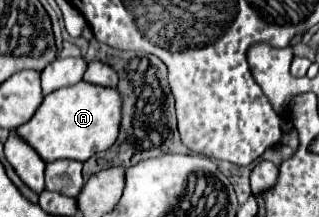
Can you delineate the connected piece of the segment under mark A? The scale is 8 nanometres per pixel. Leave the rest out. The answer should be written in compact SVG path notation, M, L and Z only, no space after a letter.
M79 81L73 87L63 87L45 95L41 107L35 115L17 127L17 133L41 155L45 163L57 159L87 161L91 155L107 151L119 133L121 121L121 97L117 89L103 89L101 85L91 85Z

